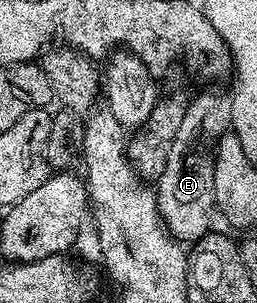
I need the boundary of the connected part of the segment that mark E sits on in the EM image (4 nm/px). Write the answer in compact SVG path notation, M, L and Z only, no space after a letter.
M210 87L207 93L198 94L194 102L191 100L186 106L184 111L184 119L180 123L180 128L176 131L176 140L172 143L172 148L168 151L168 163L164 163L164 171L156 178L156 192L158 195L158 214L162 216L162 223L166 226L170 236L179 243L193 243L202 238L205 233L211 232L212 226L210 225L216 221L216 210L214 208L214 200L216 199L216 191L214 190L214 154L212 150L219 139L221 139L225 133L231 128L230 120L232 119L232 97L229 92L221 93L220 90L214 89L218 87Z

